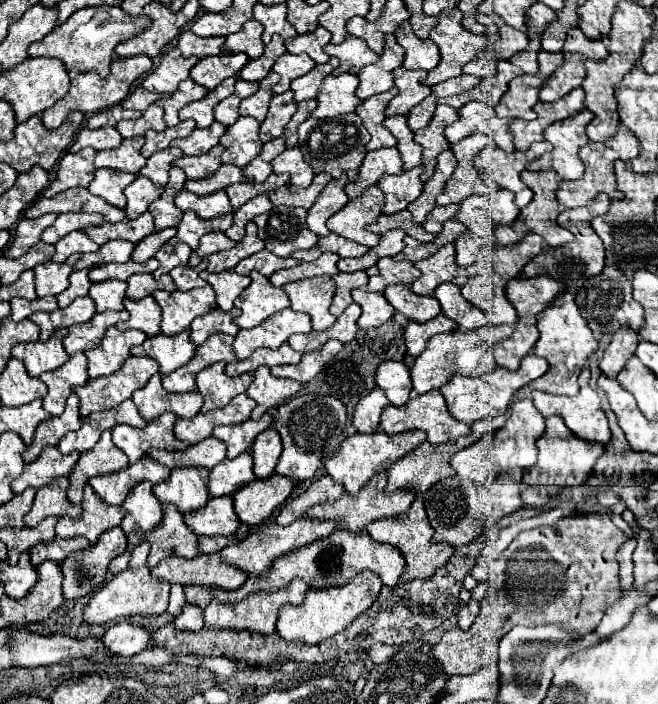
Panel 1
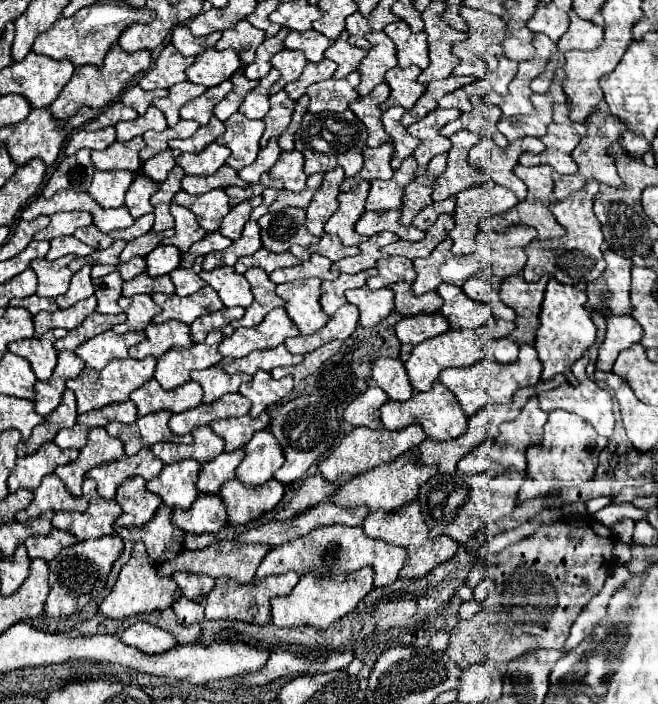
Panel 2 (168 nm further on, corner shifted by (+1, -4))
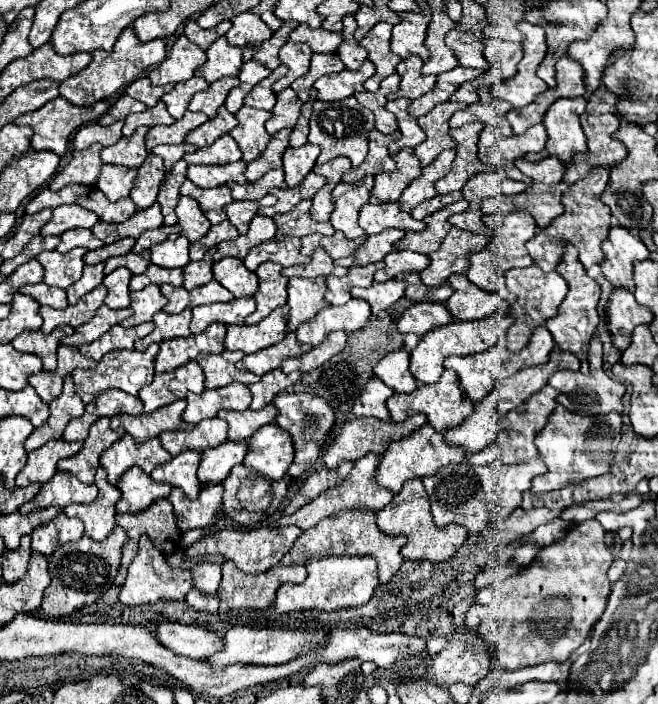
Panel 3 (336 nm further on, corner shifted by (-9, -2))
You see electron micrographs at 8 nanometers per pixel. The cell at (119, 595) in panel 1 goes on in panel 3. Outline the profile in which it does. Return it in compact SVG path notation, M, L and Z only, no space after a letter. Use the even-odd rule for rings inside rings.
M144 534L138 542L140 550L138 556L132 560L128 568L126 582L120 592L120 604L122 606L142 606L142 604L154 604L158 600L184 600L186 592L192 588L192 576L188 570L170 568L164 560L164 554L154 548L150 538Z

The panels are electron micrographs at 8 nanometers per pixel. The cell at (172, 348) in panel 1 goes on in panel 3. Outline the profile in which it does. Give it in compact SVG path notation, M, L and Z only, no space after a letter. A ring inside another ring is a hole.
M186 308L180 314L166 314L166 312L158 312L154 316L154 324L156 328L142 340L136 340L136 350L146 350L152 342L164 342L164 340L172 340L172 338L188 338L192 336L190 332L190 320L192 320L192 310Z

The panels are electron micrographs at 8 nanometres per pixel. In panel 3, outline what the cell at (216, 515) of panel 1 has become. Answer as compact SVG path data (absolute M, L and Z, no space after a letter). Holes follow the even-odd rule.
M208 484L202 486L196 500L188 500L180 490L172 488L170 502L174 506L176 524L182 532L188 532L192 528L208 528L218 522L222 516L222 484Z

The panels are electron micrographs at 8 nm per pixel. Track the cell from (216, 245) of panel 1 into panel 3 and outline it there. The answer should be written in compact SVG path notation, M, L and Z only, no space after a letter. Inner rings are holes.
M228 220L212 226L204 238L200 238L190 246L190 260L200 260L206 250L218 246L224 240L234 240L236 236L238 236L238 230Z

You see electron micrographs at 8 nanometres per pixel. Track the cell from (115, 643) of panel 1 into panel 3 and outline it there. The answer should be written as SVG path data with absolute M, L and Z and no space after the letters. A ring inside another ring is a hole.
M170 620L158 622L154 636L162 646L172 650L174 654L188 656L194 660L208 658L222 646L220 636L216 636L214 632L208 632L202 626L188 626Z

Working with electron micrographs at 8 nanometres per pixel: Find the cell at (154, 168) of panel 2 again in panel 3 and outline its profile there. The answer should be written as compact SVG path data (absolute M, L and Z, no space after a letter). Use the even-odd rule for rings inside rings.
M162 144L162 146L154 146L152 152L164 160L166 170L172 170L172 166L178 160L182 160L182 156L184 156L184 144L176 144L176 146L174 144Z

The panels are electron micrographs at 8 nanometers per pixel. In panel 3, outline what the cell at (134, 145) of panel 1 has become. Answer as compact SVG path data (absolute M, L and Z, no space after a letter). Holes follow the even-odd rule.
M138 128L132 136L122 136L116 144L102 148L100 158L104 164L120 164L126 168L140 168L148 156L148 150L144 146L144 136L148 128Z

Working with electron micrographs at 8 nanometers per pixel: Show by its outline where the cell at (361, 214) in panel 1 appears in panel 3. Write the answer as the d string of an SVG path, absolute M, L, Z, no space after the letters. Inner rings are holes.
M366 176L358 184L344 184L344 182L340 182L332 190L334 212L332 212L330 224L334 226L334 230L344 232L346 238L366 236L364 230L358 226L358 212L360 212L360 208L364 204L368 204L372 186L374 186L374 176Z

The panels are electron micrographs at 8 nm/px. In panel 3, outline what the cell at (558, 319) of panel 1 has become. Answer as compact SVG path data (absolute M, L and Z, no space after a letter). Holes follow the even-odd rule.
M564 246L564 256L562 262L558 264L556 272L560 272L560 276L568 282L568 294L564 298L564 302L558 308L558 316L550 318L546 322L546 328L550 330L556 346L562 352L572 352L578 356L580 364L582 364L582 374L588 374L588 362L586 362L586 350L588 350L588 342L596 332L598 326L598 314L596 314L596 304L600 300L600 286L588 278L586 270L582 268L582 264L578 262L578 250L574 246Z

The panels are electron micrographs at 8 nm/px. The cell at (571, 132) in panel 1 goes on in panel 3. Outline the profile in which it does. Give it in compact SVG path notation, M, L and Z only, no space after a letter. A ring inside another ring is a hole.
M560 98L544 114L544 126L548 132L548 142L542 152L526 154L528 162L540 162L548 156L560 158L564 164L572 162L576 152L586 152L586 136L580 126L580 116L584 112L586 98Z

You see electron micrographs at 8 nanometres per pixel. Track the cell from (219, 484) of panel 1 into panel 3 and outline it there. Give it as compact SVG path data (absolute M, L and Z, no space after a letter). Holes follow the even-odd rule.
M224 442L216 448L208 448L202 452L202 462L198 468L198 480L202 484L216 484L224 482L234 466L242 464L248 452L248 444L242 442Z

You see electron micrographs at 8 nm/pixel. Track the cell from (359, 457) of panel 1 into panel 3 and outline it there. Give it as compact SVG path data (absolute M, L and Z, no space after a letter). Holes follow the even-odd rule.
M414 414L412 418L408 418L406 422L388 422L388 420L378 420L378 418L354 418L354 420L348 420L340 426L334 442L330 444L330 448L326 450L324 454L324 464L326 468L336 468L344 462L356 462L360 458L364 458L366 454L384 454L388 450L388 446L396 440L402 440L406 436L410 436L412 432L416 432L418 428L422 428L428 420L424 418L424 414Z

